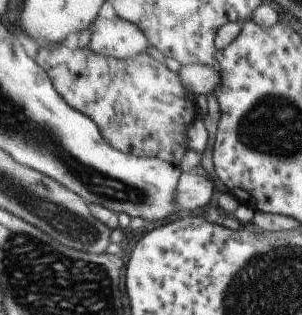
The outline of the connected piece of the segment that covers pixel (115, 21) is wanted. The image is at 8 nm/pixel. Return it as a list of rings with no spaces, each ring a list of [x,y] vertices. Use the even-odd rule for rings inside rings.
[[[96,16],[91,25],[88,48],[98,54],[118,60],[146,53],[150,45],[147,37],[130,21],[120,17]]]

